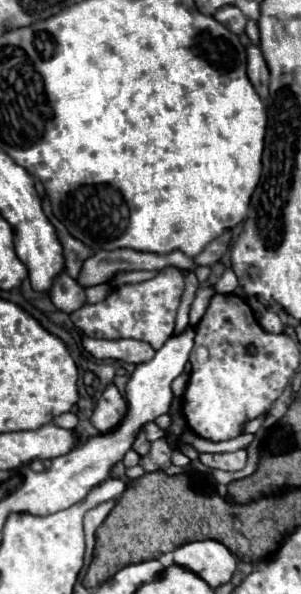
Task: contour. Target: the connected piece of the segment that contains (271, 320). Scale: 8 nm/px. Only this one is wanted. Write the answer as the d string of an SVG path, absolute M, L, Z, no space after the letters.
M267 313L267 315L261 319L261 325L263 325L269 333L281 333L281 331L283 331L283 323L279 323L277 313Z

